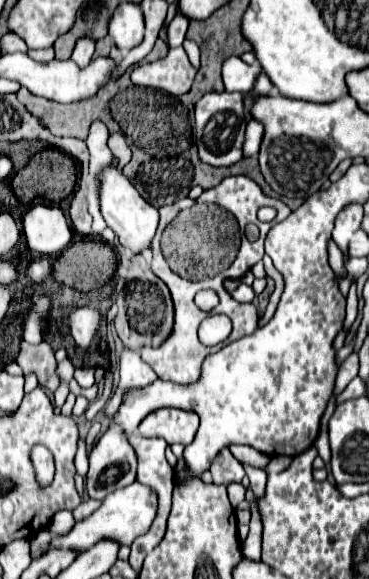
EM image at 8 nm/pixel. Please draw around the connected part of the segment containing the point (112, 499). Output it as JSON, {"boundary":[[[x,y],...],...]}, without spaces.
{"boundary":[[[137,481],[115,491],[109,493],[103,499],[103,505],[87,519],[75,523],[75,527],[71,529],[69,535],[65,537],[53,537],[51,547],[73,547],[77,551],[85,551],[91,545],[95,545],[99,539],[115,539],[121,545],[131,545],[139,535],[147,533],[147,529],[151,529],[151,523],[155,521],[155,513],[157,513],[157,497],[153,489],[147,489],[147,485],[139,485]]]}

